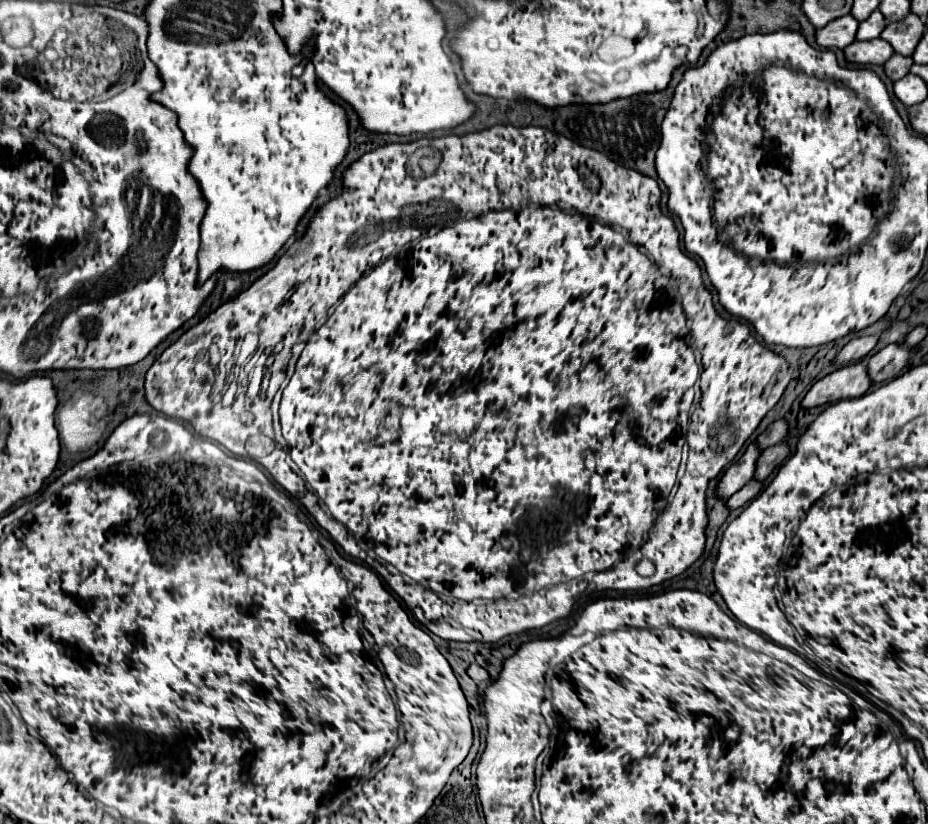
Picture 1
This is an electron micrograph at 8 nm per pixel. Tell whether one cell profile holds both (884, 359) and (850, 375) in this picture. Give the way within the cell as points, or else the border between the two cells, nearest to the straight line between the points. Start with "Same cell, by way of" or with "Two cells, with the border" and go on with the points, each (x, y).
Two cells, with the border (865, 360), (868, 366), (869, 376), (871, 376), (871, 380), (873, 380), (873, 387)

